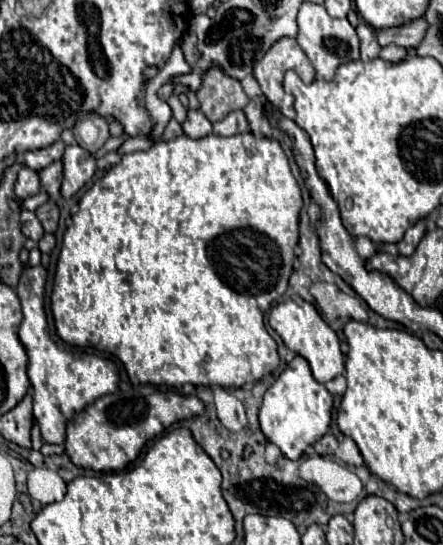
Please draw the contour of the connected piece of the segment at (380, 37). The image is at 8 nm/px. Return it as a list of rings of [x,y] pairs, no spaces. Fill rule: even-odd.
[[[413,19],[405,25],[399,25],[399,27],[391,27],[391,29],[379,29],[375,31],[375,37],[377,37],[377,43],[381,47],[389,45],[389,43],[395,43],[395,45],[401,45],[405,49],[409,47],[417,47],[421,43],[421,37],[425,35],[425,19]]]

